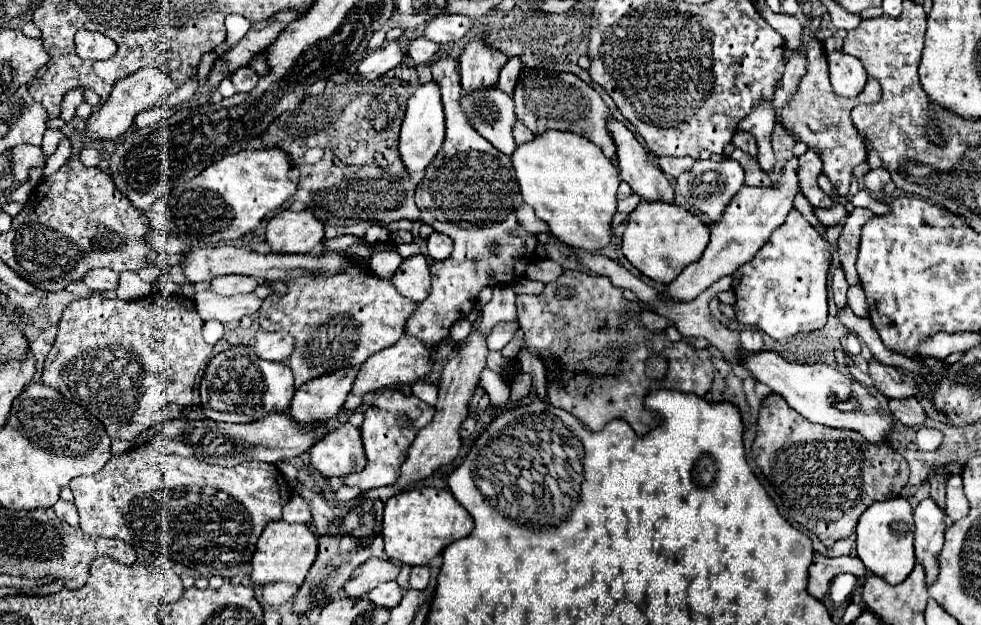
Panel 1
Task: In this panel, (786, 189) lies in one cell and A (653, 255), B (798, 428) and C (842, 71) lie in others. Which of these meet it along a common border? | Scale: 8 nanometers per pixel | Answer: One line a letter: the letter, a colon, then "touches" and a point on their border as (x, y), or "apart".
A: touches (699, 258)
B: apart
C: apart

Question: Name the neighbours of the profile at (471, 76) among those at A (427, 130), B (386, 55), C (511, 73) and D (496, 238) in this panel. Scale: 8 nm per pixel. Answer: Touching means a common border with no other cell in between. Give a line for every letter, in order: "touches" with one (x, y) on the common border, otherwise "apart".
A: apart
B: apart
C: touches (500, 71)
D: touches (460, 78)

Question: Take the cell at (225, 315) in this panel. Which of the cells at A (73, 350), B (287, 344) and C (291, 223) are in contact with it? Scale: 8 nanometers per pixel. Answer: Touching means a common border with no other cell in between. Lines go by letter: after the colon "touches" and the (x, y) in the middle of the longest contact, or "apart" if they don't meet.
A: touches (198, 312)
B: apart
C: apart

